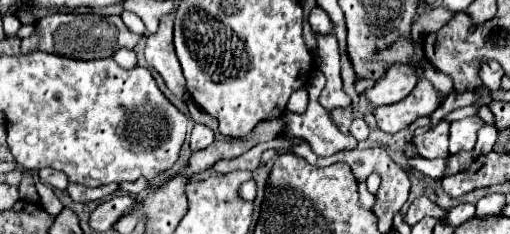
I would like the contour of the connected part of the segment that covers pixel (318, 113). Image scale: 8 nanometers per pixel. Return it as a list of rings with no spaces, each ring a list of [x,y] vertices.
[[[314,71],[308,81],[308,109],[298,115],[286,111],[282,115],[286,131],[282,139],[288,137],[304,137],[312,151],[320,157],[330,157],[338,151],[356,149],[358,141],[352,135],[344,135],[338,131],[338,127],[332,123],[328,111],[318,103],[318,95],[324,89],[324,75],[320,71]]]

